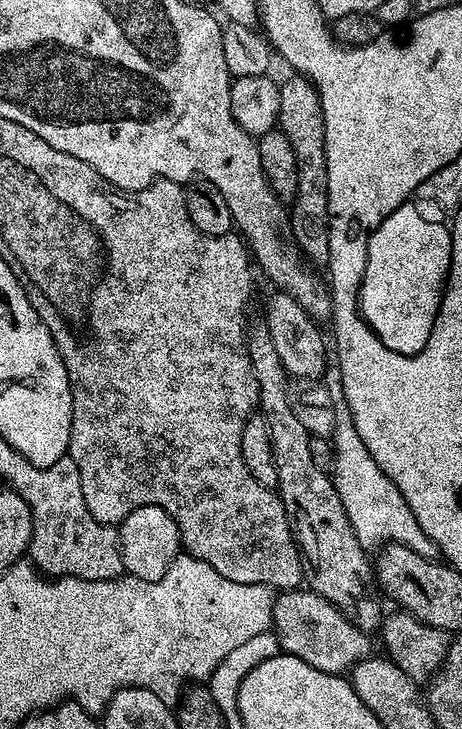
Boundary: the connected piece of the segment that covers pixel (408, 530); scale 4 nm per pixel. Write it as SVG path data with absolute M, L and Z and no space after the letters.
M339 375L330 376L327 377L328 396L332 399L330 408L334 413L330 443L336 451L332 456L330 475L338 498L342 500L342 510L346 510L346 518L350 518L358 542L365 550L376 550L385 544L401 544L422 556L435 557L437 550L434 542L426 538L422 526L418 526L418 520L414 518L410 506L406 506L406 498L402 498L398 486L394 486L394 482L390 482L386 474L382 474L374 458L370 458L370 452L366 450L362 438L358 438L358 430L354 430Z

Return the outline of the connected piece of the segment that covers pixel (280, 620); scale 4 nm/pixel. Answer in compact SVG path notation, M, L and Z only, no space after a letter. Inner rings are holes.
M284 590L272 601L272 626L281 653L302 658L314 670L347 673L360 660L373 655L369 633L358 630L334 605L311 590Z

